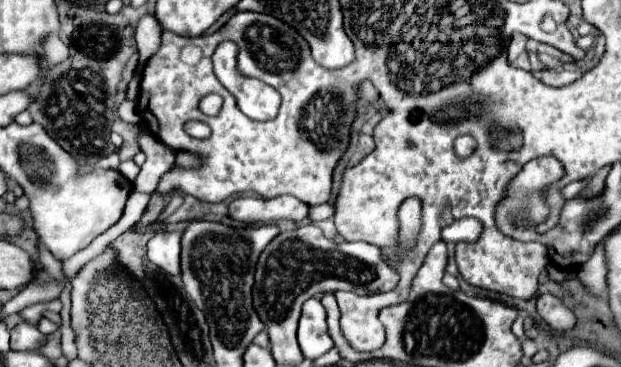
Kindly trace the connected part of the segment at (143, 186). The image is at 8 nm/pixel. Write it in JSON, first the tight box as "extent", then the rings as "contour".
{"extent":[134,131,174,194],"contour":[[[142,131],[138,137],[138,144],[142,148],[142,152],[146,154],[146,162],[140,170],[140,174],[134,180],[134,192],[144,192],[144,194],[152,194],[160,182],[160,178],[174,168],[174,152],[164,146],[164,142],[160,142],[158,138],[154,138],[152,134]]]}

